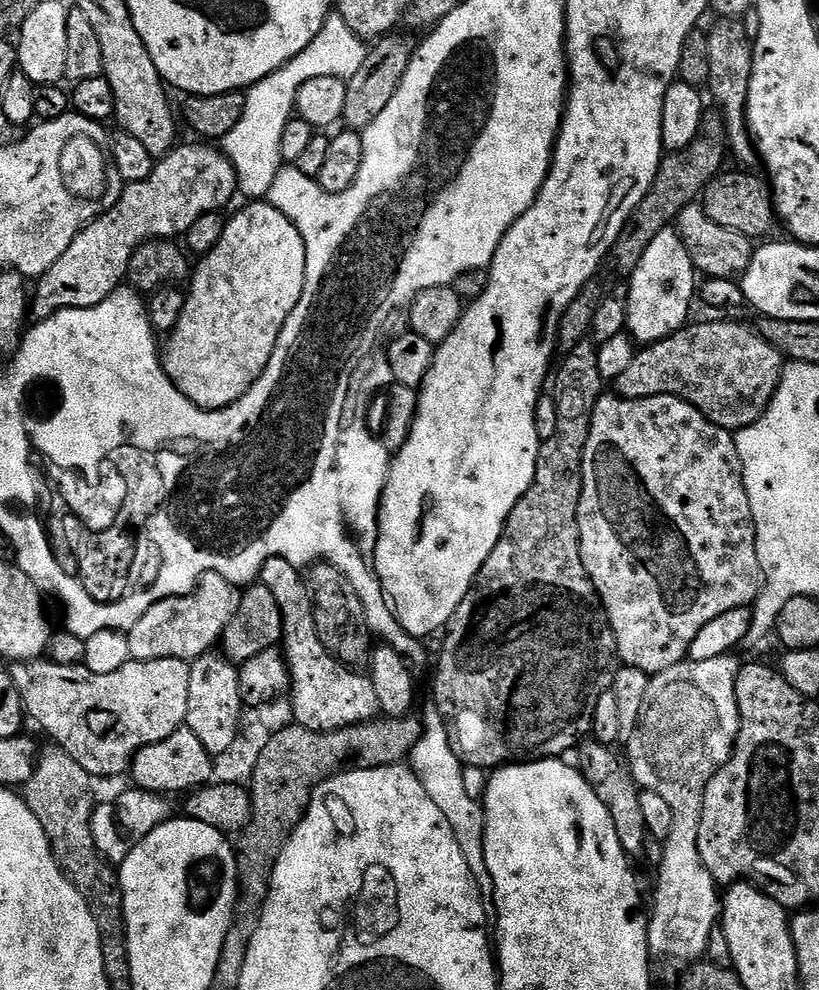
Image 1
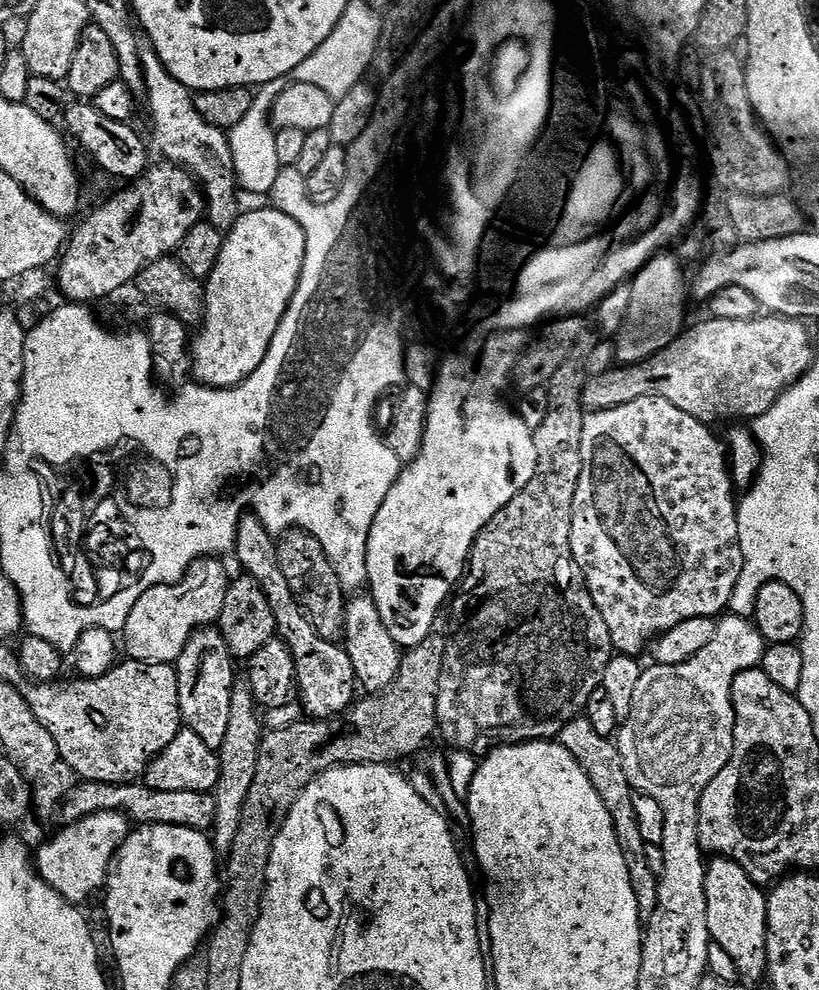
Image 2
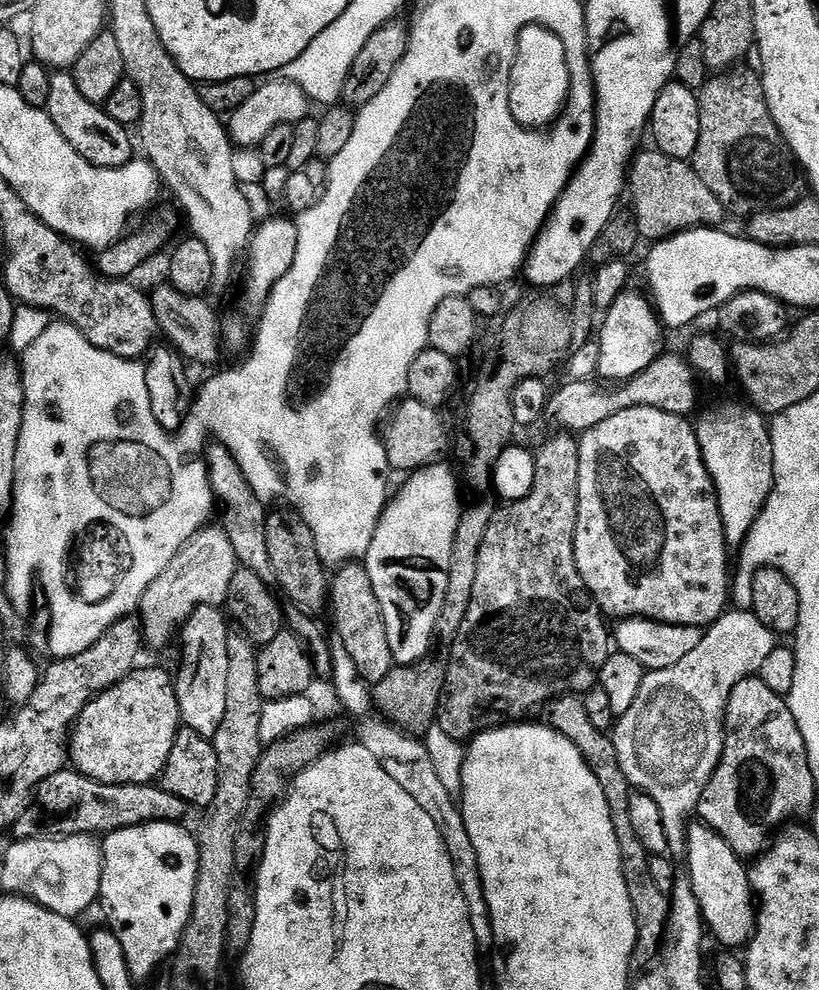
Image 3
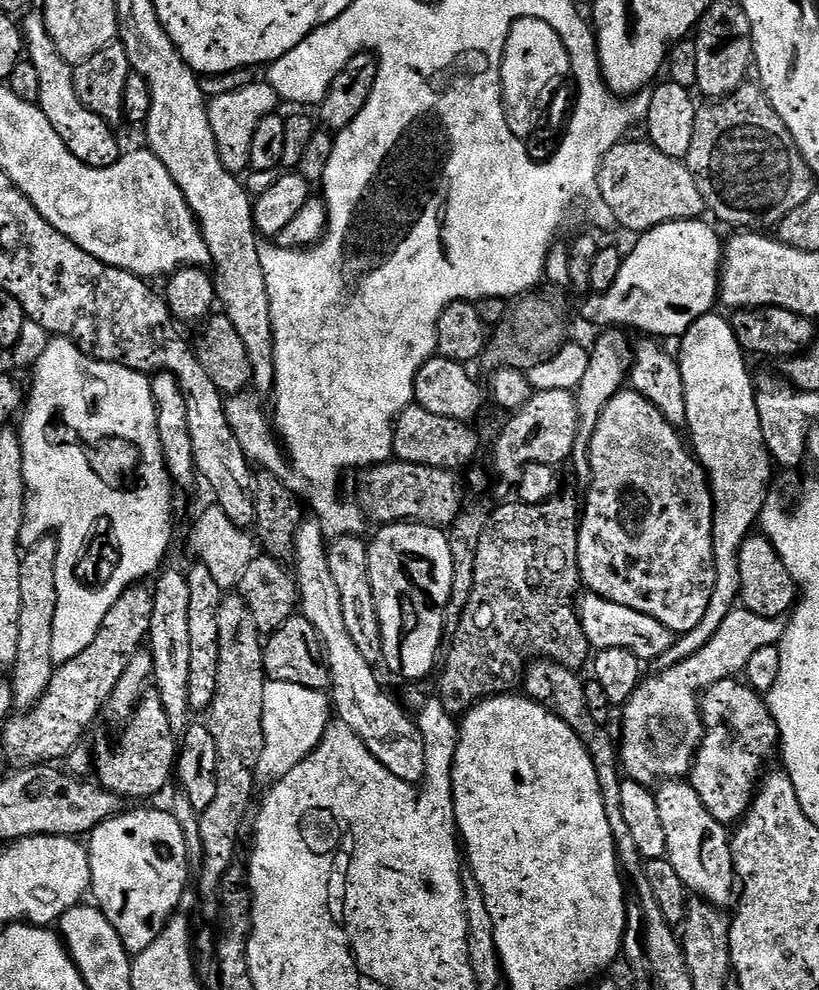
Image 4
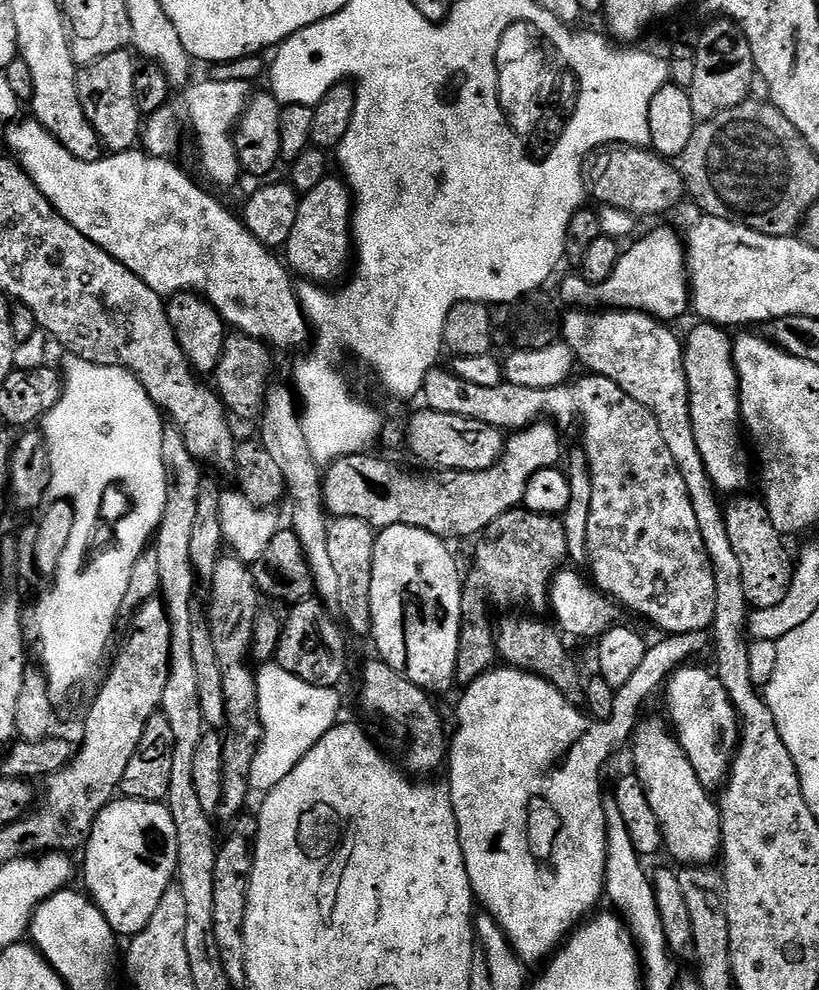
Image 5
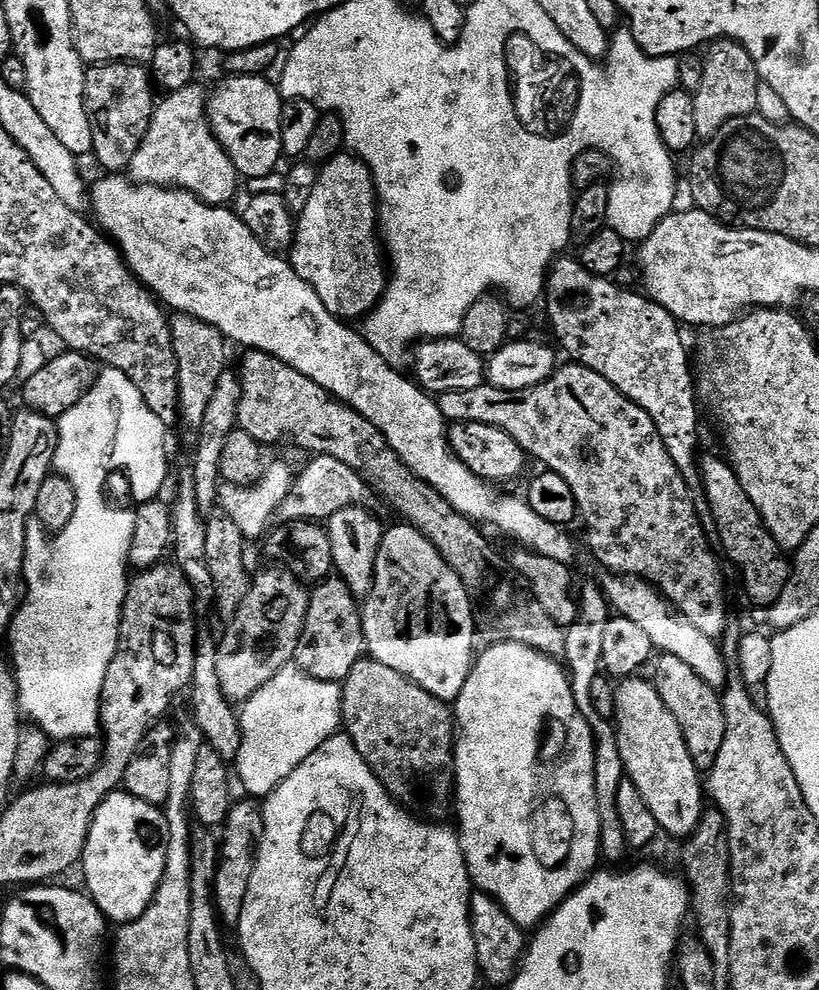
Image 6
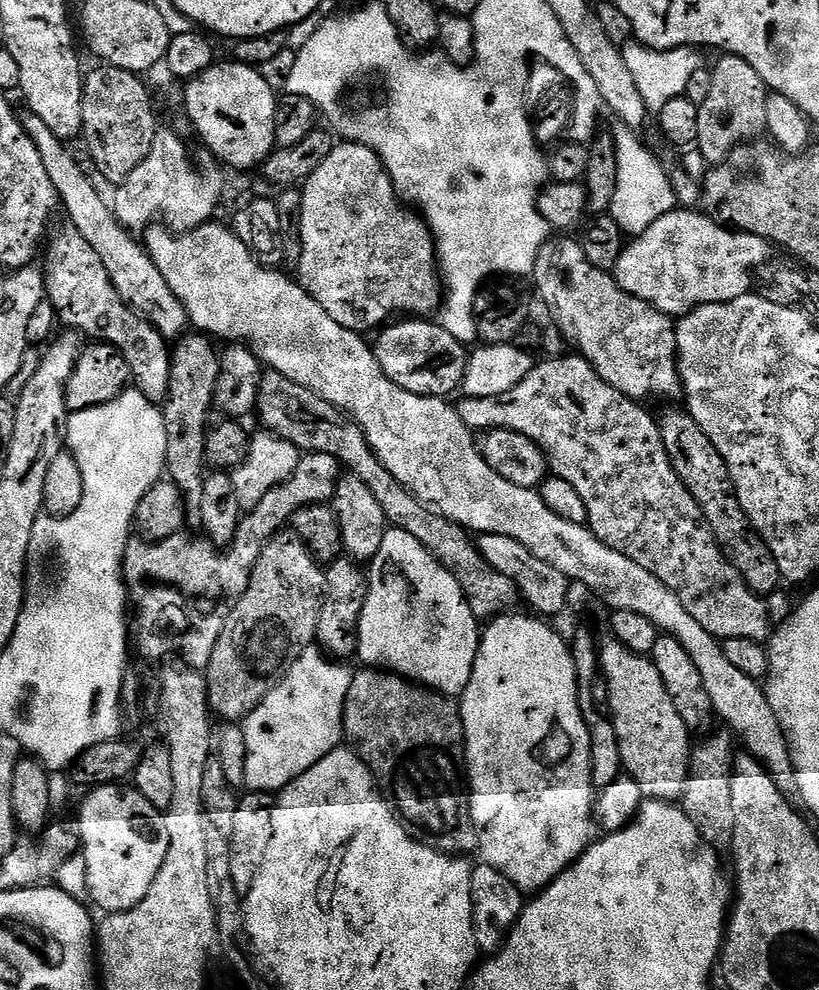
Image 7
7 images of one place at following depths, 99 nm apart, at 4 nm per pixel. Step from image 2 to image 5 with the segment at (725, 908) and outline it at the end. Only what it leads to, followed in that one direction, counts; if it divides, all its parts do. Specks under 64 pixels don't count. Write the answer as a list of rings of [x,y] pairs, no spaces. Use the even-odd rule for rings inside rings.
[[[641,723],[630,740],[632,760],[636,763],[634,775],[644,783],[646,794],[650,798],[650,806],[654,806],[654,814],[658,814],[658,822],[662,826],[664,848],[680,866],[708,866],[712,860],[721,855],[722,841],[720,839],[720,810],[715,799],[710,797],[709,789],[698,782],[698,774],[694,774],[694,766],[685,758],[680,749],[680,741],[671,731],[663,732],[652,724]]]

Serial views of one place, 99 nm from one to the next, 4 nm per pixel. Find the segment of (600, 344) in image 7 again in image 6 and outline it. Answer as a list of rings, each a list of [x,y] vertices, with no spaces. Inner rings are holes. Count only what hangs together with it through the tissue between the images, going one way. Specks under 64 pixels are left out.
[[[564,259],[553,260],[552,267],[548,269],[546,301],[548,300],[548,320],[552,323],[561,346],[568,351],[567,359],[602,374],[602,378],[606,378],[606,382],[610,382],[614,390],[618,390],[623,396],[630,398],[630,402],[642,406],[642,410],[650,414],[666,450],[670,450],[670,458],[674,458],[674,466],[678,466],[682,478],[688,483],[688,489],[692,491],[700,525],[705,532],[715,533],[716,523],[710,514],[710,506],[700,483],[698,455],[696,456],[696,443],[700,436],[696,431],[700,428],[701,409],[698,407],[694,368],[690,363],[690,348],[689,345],[688,348],[684,345],[681,325],[656,300],[649,300],[647,295],[639,291],[636,293],[628,288],[619,288],[615,279],[596,276],[582,267],[579,259]]]

